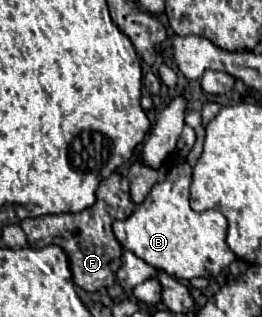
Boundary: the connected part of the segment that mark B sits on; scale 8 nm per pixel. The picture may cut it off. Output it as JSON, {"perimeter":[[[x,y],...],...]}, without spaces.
{"perimeter":[[[178,157],[170,165],[164,181],[152,187],[144,203],[140,203],[128,219],[116,221],[112,225],[114,235],[124,249],[132,251],[148,265],[176,279],[216,277],[236,259],[232,249],[226,245],[228,223],[226,217],[216,209],[202,213],[190,209],[188,205],[190,181],[192,181],[192,167],[188,165],[186,159]]]}

